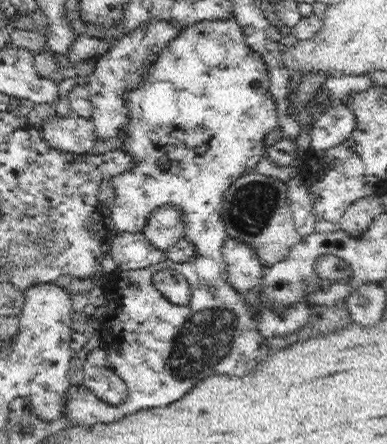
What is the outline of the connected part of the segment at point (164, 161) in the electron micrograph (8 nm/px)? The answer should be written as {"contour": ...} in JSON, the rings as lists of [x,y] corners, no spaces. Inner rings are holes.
{"contour":[[[230,16],[222,20],[203,20],[202,22],[194,23],[190,28],[184,28],[181,30],[180,36],[174,38],[170,44],[166,44],[166,48],[162,50],[160,56],[156,56],[156,60],[150,64],[150,68],[146,70],[146,76],[142,80],[142,84],[138,88],[132,88],[126,96],[126,103],[131,111],[129,123],[122,128],[121,133],[114,143],[116,147],[120,147],[126,151],[126,153],[132,155],[132,159],[136,161],[136,166],[132,170],[126,170],[118,176],[114,176],[111,179],[113,188],[115,190],[115,201],[111,209],[111,219],[113,224],[118,231],[139,233],[143,232],[146,221],[150,213],[158,207],[171,204],[182,209],[182,213],[186,213],[186,226],[184,226],[184,236],[192,239],[194,247],[196,247],[196,268],[198,270],[188,270],[188,274],[184,274],[190,283],[191,297],[189,304],[186,306],[180,306],[173,304],[168,299],[164,300],[162,296],[152,296],[152,272],[150,267],[134,269],[134,270],[120,270],[119,268],[107,276],[106,281],[102,285],[105,292],[106,298],[104,305],[100,309],[92,310],[92,316],[96,321],[96,330],[99,332],[101,337],[101,347],[106,350],[106,360],[108,363],[106,366],[112,369],[124,381],[124,384],[128,387],[128,395],[126,396],[124,403],[118,406],[106,406],[102,404],[102,401],[98,399],[94,394],[87,393],[86,391],[70,391],[67,393],[67,401],[65,402],[64,415],[70,419],[71,425],[78,424],[82,428],[90,428],[94,424],[112,424],[112,422],[118,422],[118,420],[124,418],[124,416],[130,416],[138,410],[144,410],[146,408],[162,408],[169,406],[170,404],[180,400],[186,392],[194,389],[202,380],[211,378],[213,375],[226,374],[226,376],[246,376],[250,372],[254,372],[256,364],[262,362],[266,356],[272,354],[275,350],[274,341],[264,338],[259,332],[258,322],[255,317],[255,312],[248,306],[246,301],[240,296],[239,292],[236,292],[232,285],[228,282],[226,262],[223,259],[221,248],[223,247],[224,240],[227,237],[227,231],[225,230],[225,224],[221,219],[221,212],[223,207],[223,200],[225,192],[230,188],[230,185],[243,175],[243,172],[254,168],[258,163],[261,162],[265,156],[265,150],[262,140],[264,136],[269,132],[272,132],[275,128],[278,128],[278,116],[276,112],[275,99],[271,95],[269,89],[269,70],[267,64],[263,60],[259,52],[256,52],[250,45],[247,44],[245,39],[242,25],[238,23],[235,16]],[[152,112],[160,112],[162,116],[158,116],[156,120],[152,122],[146,122],[146,116],[144,114],[152,114]]]}

